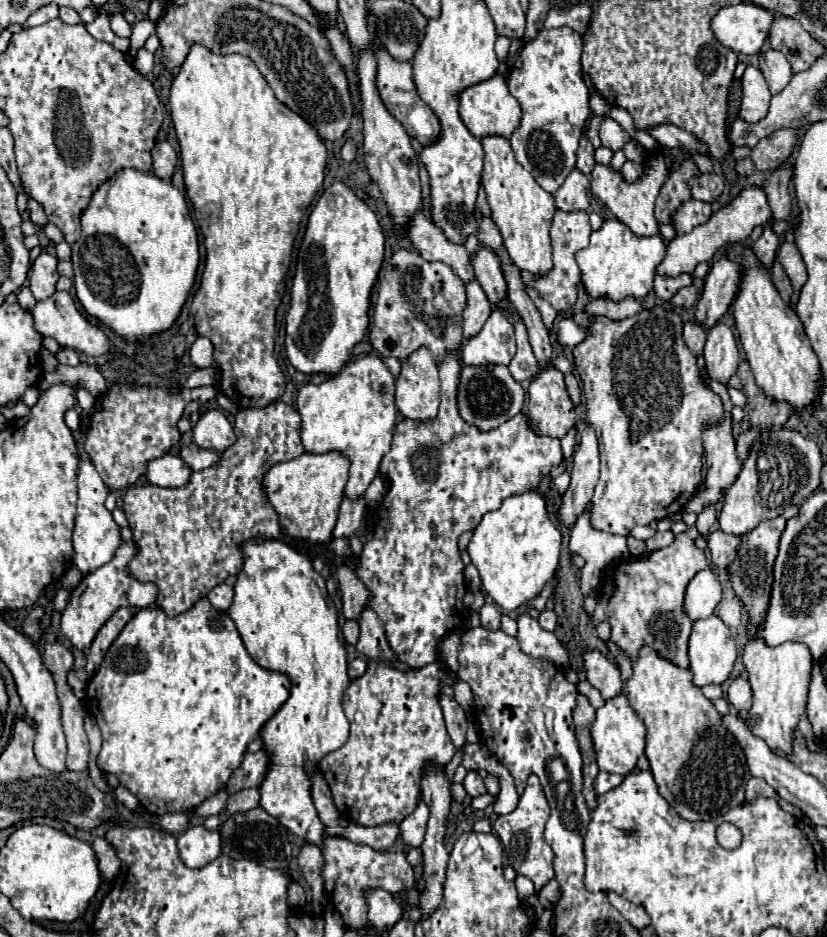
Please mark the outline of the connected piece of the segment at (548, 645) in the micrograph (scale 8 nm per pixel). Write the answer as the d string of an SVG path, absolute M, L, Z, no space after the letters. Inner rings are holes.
M528 613L518 617L518 645L522 653L530 657L540 657L546 661L552 661L560 669L569 668L569 657L566 649L560 645L554 633L544 631L536 619L532 619Z

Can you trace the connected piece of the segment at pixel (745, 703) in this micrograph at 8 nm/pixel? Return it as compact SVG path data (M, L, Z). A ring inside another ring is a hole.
M736 677L728 689L728 701L736 711L752 707L752 689L746 677Z

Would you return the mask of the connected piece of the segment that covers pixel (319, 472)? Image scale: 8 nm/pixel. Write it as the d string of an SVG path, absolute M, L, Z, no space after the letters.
M328 451L328 453L304 453L292 461L286 463L276 463L268 475L264 477L264 487L266 487L266 495L270 499L270 503L274 505L280 525L286 527L290 537L298 537L298 539L306 539L306 541L314 541L314 543L326 543L329 535L332 535L335 527L340 504L344 499L344 485L348 481L348 467L350 461L348 457L344 457L338 451Z

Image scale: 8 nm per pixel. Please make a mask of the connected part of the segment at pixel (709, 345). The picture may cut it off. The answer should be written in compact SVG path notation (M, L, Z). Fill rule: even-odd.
M716 323L708 331L704 359L706 359L710 379L726 385L730 377L736 373L740 363L738 345L730 327L726 327L724 323Z

